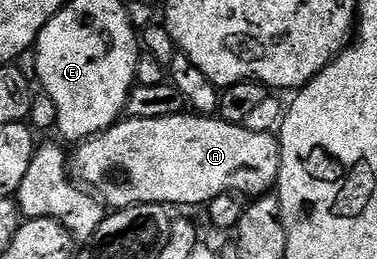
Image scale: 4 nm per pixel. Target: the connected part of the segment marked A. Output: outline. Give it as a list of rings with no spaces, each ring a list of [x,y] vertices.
[[[191,111],[161,119],[141,119],[140,117],[120,119],[104,133],[88,137],[76,149],[79,150],[73,153],[69,161],[74,176],[92,194],[98,195],[104,206],[115,211],[128,209],[134,205],[164,207],[199,205],[203,207],[208,201],[217,199],[217,195],[226,193],[254,199],[270,194],[278,186],[281,171],[279,138],[275,133],[249,131],[246,124],[234,125],[215,115],[196,115]]]

